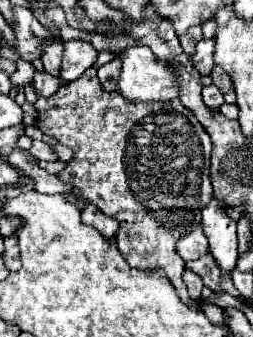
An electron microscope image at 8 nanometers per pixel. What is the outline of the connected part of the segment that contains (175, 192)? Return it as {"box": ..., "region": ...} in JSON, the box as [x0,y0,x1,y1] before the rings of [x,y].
{"box":[35,69,213,309],"region":[[[91,69],[85,71],[77,81],[61,85],[51,97],[39,97],[35,101],[35,109],[37,127],[75,153],[75,157],[57,177],[73,187],[75,197],[97,205],[103,213],[121,221],[117,233],[117,249],[127,259],[127,263],[149,273],[157,269],[163,271],[171,285],[177,289],[181,301],[193,309],[199,309],[199,303],[189,297],[187,287],[181,279],[185,261],[177,255],[175,249],[175,243],[181,239],[183,233],[187,233],[189,225],[201,223],[201,209],[213,197],[209,181],[211,139],[201,123],[195,119],[195,115],[179,99],[131,103],[115,91],[105,93],[101,89],[97,73]]]}

